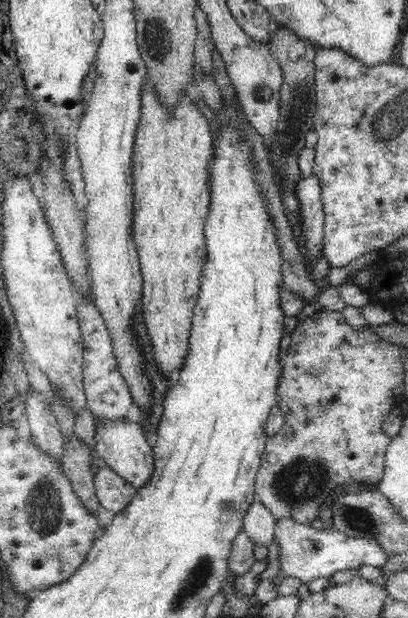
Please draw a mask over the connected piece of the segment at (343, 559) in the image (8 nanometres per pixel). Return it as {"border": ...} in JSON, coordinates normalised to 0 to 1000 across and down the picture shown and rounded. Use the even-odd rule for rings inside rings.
{"border":[[[713,838],[674,841],[672,862],[686,883],[684,926],[674,934],[679,939],[713,932],[733,935],[735,942],[757,943],[775,935],[811,934],[833,922],[875,921],[887,916],[934,919],[951,901],[929,875],[914,869],[853,869],[814,853],[801,858],[772,858],[755,848],[738,848]]]}

